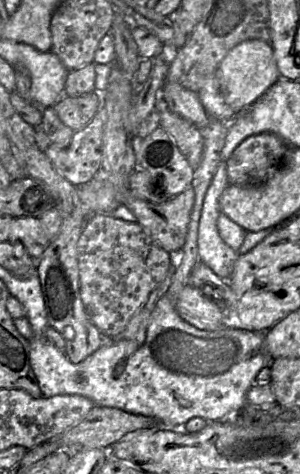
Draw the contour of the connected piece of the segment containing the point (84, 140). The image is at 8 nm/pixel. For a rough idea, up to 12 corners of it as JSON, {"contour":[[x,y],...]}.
{"contour":[[100,108],[65,148],[45,155],[74,187],[91,181],[101,164]]}

